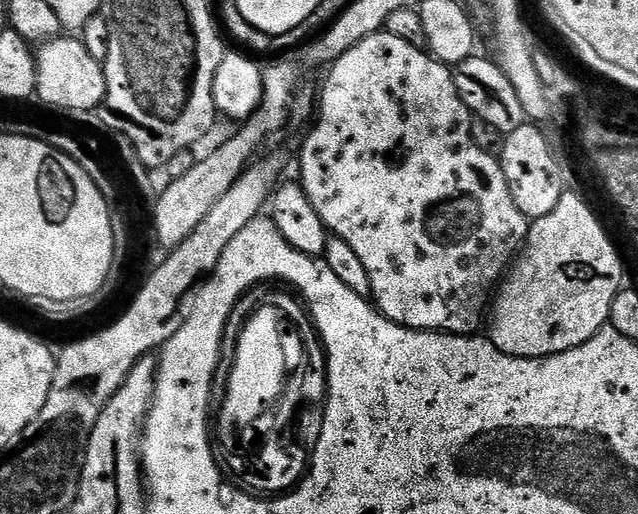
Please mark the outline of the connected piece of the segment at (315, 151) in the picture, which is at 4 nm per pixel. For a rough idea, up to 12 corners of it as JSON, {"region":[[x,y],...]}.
{"region":[[330,64],[298,178],[379,314],[474,336],[527,242],[452,68]]}

